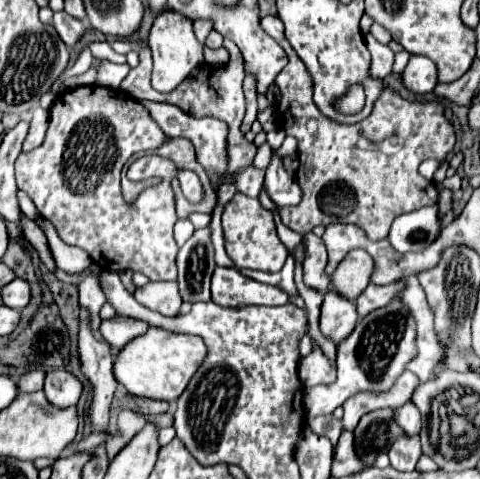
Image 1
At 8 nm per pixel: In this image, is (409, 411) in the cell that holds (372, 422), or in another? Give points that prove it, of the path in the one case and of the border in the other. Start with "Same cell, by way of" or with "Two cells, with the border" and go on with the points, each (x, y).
Two cells, with the border (396, 409), (394, 418), (397, 420), (397, 423), (399, 423), (399, 425), (406, 431), (407, 435)

